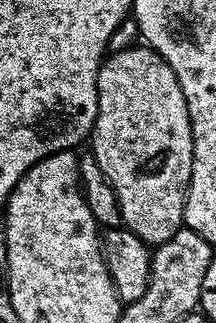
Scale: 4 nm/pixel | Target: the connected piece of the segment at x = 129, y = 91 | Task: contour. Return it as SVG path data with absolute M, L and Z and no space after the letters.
M132 45L111 51L99 65L97 73L97 117L89 136L90 154L94 155L101 173L113 185L123 218L122 226L148 245L169 241L173 233L184 226L183 214L187 204L187 186L193 165L193 137L185 93L169 69L169 65L152 47Z

